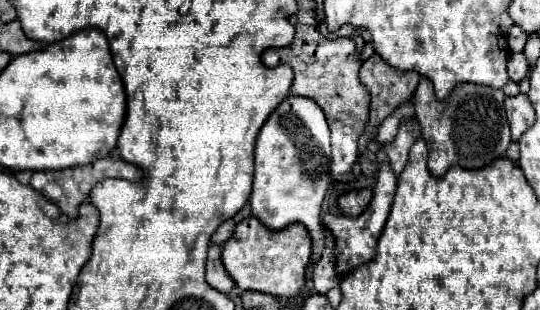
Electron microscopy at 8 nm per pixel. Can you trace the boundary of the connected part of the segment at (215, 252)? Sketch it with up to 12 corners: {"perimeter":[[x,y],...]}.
{"perimeter":[[209,246],[207,284],[223,294],[235,282],[223,268],[221,246]]}

